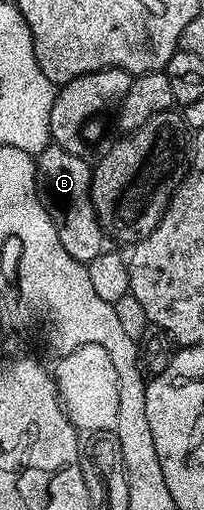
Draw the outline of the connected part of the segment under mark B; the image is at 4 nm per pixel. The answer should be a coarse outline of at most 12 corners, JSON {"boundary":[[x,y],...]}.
{"boundary":[[54,144],[35,158],[35,188],[65,252],[109,250],[91,203],[93,166]]}

